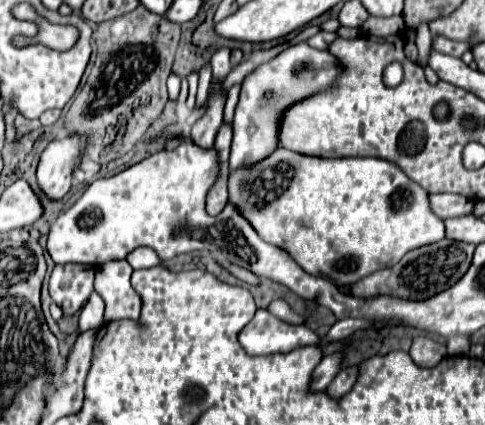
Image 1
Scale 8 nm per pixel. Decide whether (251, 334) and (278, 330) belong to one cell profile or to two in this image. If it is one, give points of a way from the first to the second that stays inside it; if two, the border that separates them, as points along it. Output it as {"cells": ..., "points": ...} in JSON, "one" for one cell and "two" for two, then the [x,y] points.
{"cells":"one","points":[[254,337]]}

